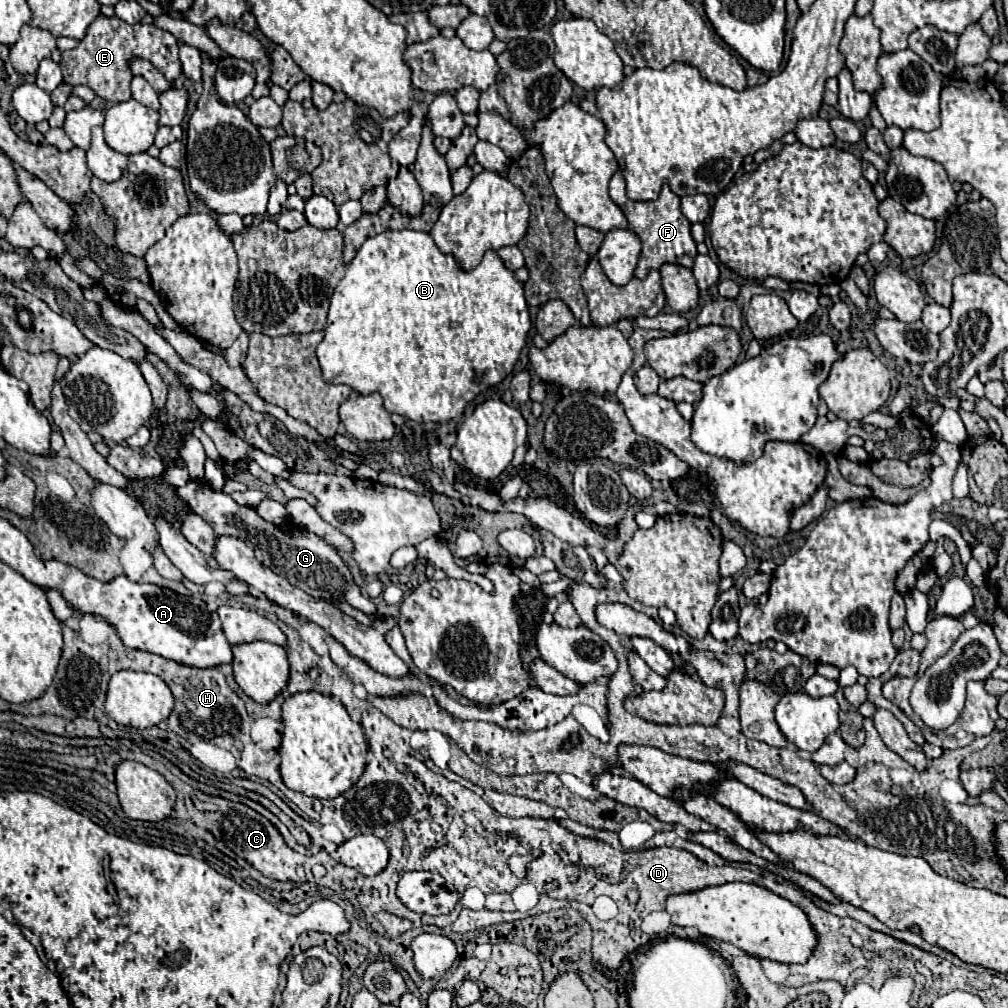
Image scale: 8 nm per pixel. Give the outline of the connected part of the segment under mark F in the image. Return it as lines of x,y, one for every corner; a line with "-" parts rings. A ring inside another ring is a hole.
617,170
615,176
611,178
611,184
609,184
609,196
623,210
623,214
625,214
625,218
629,222
629,230
635,232
639,236
641,244
643,244
641,258
639,258
637,270
635,270
637,278
645,278
649,270
659,270
667,262
679,264
679,266
685,266
685,268
693,268
693,260
697,256
697,244
695,244
695,240
691,236
689,220
681,214
679,196
669,186
663,186
657,200
635,202
635,200
627,198
625,180
621,176
621,170

